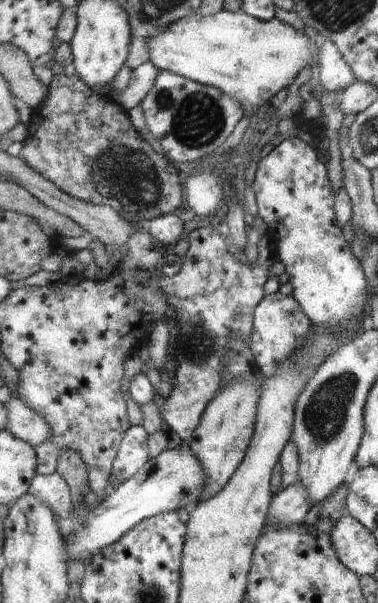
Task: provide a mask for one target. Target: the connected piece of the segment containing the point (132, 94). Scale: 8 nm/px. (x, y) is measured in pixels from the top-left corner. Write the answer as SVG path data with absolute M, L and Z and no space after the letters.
M152 60L147 61L140 65L137 69L133 70L130 86L121 95L117 93L113 99L120 102L127 111L141 106L145 101L145 97L151 93L151 89L155 87L159 75L162 70L153 63Z

